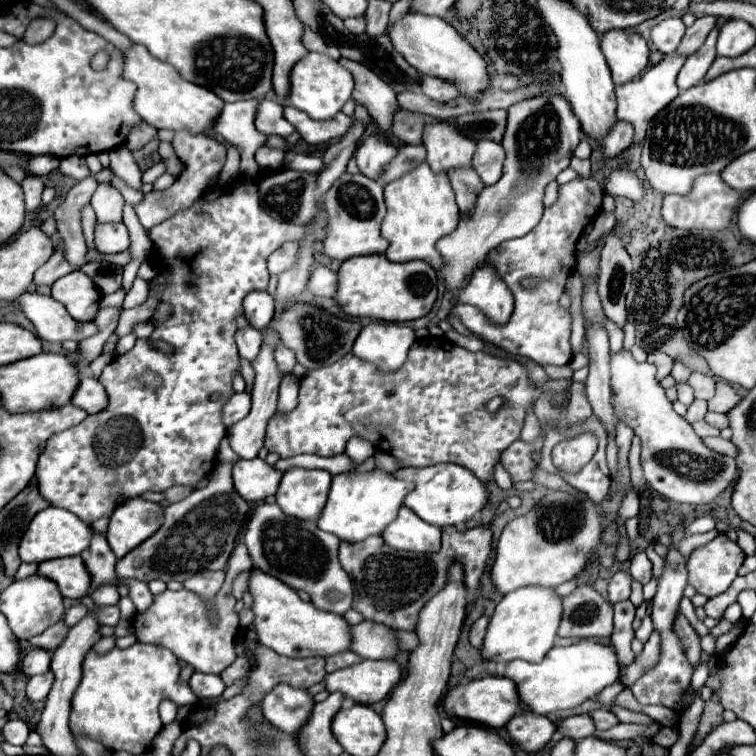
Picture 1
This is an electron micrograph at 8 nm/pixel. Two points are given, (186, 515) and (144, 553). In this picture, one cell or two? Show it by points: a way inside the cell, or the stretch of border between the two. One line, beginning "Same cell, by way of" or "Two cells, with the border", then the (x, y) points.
Same cell, by way of (166, 532)

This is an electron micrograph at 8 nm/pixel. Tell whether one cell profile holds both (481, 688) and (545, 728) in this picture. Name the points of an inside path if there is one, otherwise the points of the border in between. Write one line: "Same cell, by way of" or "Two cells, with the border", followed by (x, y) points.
Two cells, with the border (504, 729), (506, 723), (508, 723), (508, 721), (511, 721), (514, 717), (517, 717), (517, 714), (526, 714), (527, 712)

